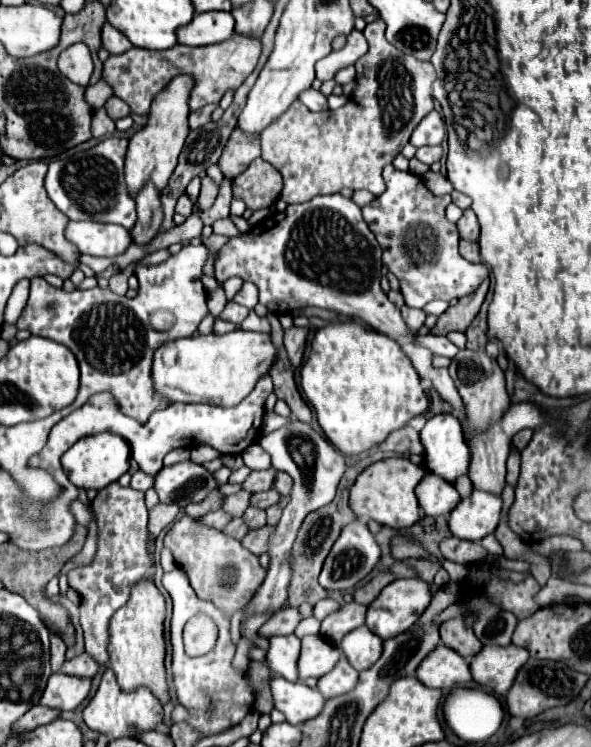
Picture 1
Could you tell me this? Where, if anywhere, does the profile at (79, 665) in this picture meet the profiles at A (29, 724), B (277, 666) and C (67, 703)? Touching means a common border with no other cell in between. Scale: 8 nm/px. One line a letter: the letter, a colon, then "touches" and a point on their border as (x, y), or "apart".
A: apart
B: apart
C: touches (75, 676)

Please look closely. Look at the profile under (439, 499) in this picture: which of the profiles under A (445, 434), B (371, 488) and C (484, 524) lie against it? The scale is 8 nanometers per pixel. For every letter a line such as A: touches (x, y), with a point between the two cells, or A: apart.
A: touches (440, 477)
B: touches (417, 497)
C: touches (454, 506)

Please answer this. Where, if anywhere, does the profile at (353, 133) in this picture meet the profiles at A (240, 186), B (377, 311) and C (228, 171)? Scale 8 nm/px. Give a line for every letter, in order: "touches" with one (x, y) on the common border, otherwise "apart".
A: touches (277, 170)
B: touches (313, 197)
C: touches (260, 146)

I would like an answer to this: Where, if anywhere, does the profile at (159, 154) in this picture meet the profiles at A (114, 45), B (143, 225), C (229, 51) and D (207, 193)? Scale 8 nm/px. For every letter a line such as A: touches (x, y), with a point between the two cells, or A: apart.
A: apart
B: touches (145, 185)
C: touches (165, 87)
D: apart

